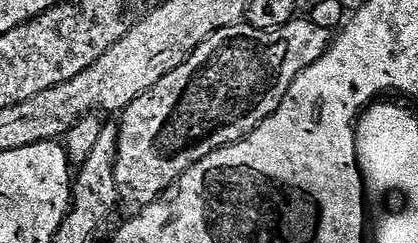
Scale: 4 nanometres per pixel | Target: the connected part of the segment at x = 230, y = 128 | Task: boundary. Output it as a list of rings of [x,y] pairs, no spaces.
[[[294,17],[286,27],[279,29],[255,29],[247,21],[235,21],[231,26],[219,29],[215,33],[211,33],[211,37],[207,37],[207,41],[203,41],[197,48],[190,53],[183,61],[183,65],[179,65],[171,73],[167,73],[158,83],[147,93],[141,96],[126,107],[119,115],[119,126],[117,129],[117,159],[113,169],[116,191],[122,200],[125,199],[129,203],[137,203],[136,205],[152,204],[164,191],[169,190],[169,186],[174,183],[177,178],[185,172],[186,169],[198,163],[203,157],[210,155],[212,151],[217,151],[220,147],[226,147],[228,143],[236,143],[242,138],[243,130],[241,126],[254,115],[254,120],[260,121],[266,115],[273,114],[277,110],[277,104],[284,99],[289,87],[295,81],[295,77],[299,77],[299,73],[303,73],[303,69],[307,69],[315,61],[319,61],[319,57],[323,57],[323,53],[328,51],[331,46],[331,38],[329,39],[329,31],[325,27],[320,27],[317,23],[312,23],[309,19],[301,19],[302,17]]]

